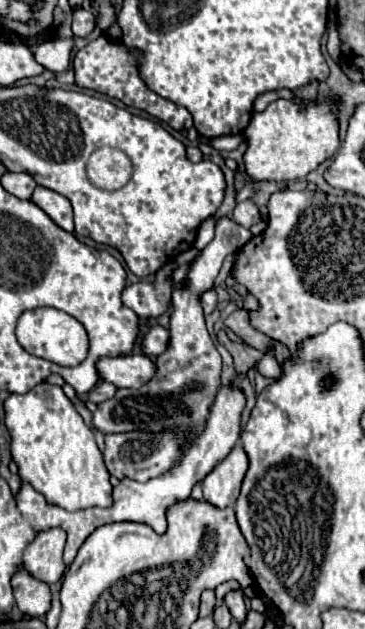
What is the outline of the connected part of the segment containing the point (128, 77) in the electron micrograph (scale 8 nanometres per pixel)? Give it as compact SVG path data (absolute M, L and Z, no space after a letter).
M99 36L97 40L89 42L85 48L81 48L73 58L73 72L75 72L75 84L81 88L89 88L101 94L107 94L109 98L117 98L127 106L135 106L139 110L145 110L147 114L167 122L173 130L189 130L191 128L191 114L187 108L161 98L153 90L145 86L145 82L139 78L137 68L133 64L133 58L129 56L127 48L121 42L115 42L107 36Z

